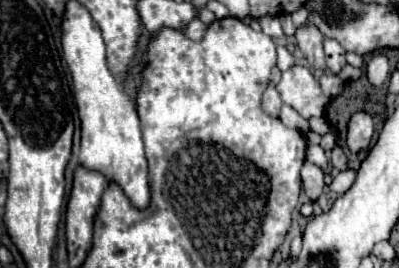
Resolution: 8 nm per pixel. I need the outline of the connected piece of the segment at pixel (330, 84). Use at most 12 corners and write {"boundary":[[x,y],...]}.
{"boundary":[[325,73],[320,84],[332,98],[340,94],[345,82],[338,75]]}

